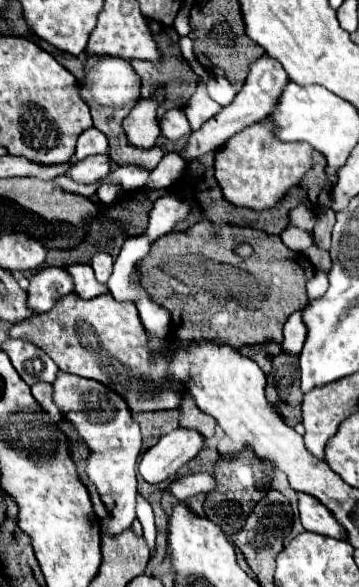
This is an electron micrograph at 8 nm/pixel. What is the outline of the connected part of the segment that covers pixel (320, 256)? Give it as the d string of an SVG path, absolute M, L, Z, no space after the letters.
M311 246L311 248L305 252L305 256L311 260L311 264L315 264L315 266L323 268L325 272L329 272L329 268L331 268L331 258L329 258L329 252L325 252L325 250L317 248L317 246Z

